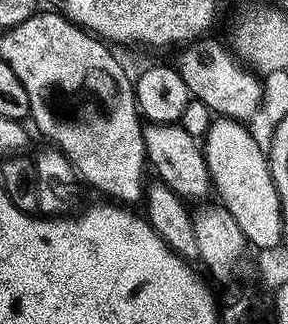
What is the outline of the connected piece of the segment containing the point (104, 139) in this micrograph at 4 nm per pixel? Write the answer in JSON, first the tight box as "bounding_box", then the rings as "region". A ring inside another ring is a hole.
{"bounding_box":[30,29,148,205],"region":[[[79,29],[79,30],[78,30],[78,31],[77,31],[77,32],[76,32],[76,33],[72,33],[72,32],[71,32],[71,31],[69,31],[69,30],[66,30],[66,43],[54,43],[54,39],[50,39],[50,43],[38,43],[38,47],[34,47],[34,51],[42,51],[42,55],[30,55],[30,59],[34,59],[34,63],[38,63],[38,75],[30,75],[30,114],[31,114],[31,116],[32,116],[32,123],[35,123],[35,125],[36,125],[36,126],[38,126],[38,131],[39,131],[39,133],[40,133],[40,134],[42,134],[42,135],[43,135],[43,137],[44,137],[44,138],[46,138],[46,139],[51,139],[51,141],[52,141],[52,142],[54,142],[54,143],[51,143],[51,144],[54,144],[54,145],[56,145],[56,147],[57,147],[57,150],[59,150],[59,151],[61,151],[61,152],[62,152],[62,153],[63,153],[63,154],[65,154],[65,155],[66,155],[66,156],[67,156],[67,158],[69,158],[69,159],[70,159],[70,160],[71,160],[71,162],[72,162],[72,163],[73,163],[73,165],[74,165],[74,167],[75,167],[75,169],[76,169],[76,171],[77,171],[77,172],[78,172],[78,174],[79,174],[79,176],[81,176],[81,178],[82,178],[82,179],[83,179],[83,180],[85,180],[85,182],[86,182],[86,183],[87,183],[87,184],[88,184],[88,182],[90,182],[90,183],[91,183],[91,185],[92,185],[92,186],[94,186],[94,187],[95,187],[95,189],[96,189],[96,190],[98,190],[98,191],[99,191],[99,193],[100,193],[100,194],[102,194],[102,195],[107,195],[107,197],[108,197],[108,198],[110,198],[110,199],[107,199],[107,200],[110,200],[110,201],[113,201],[113,202],[114,202],[114,203],[115,203],[115,204],[118,204],[118,205],[135,205],[135,204],[134,204],[134,203],[138,203],[138,202],[140,202],[140,204],[141,204],[141,203],[142,203],[142,202],[143,202],[143,199],[144,199],[144,192],[145,192],[145,191],[146,191],[146,190],[147,190],[147,187],[148,187],[148,180],[147,180],[147,181],[146,181],[146,171],[147,171],[147,175],[148,175],[148,160],[147,160],[147,158],[146,158],[146,142],[145,142],[145,141],[144,141],[144,119],[143,119],[143,116],[142,116],[142,115],[141,115],[141,114],[140,114],[140,110],[139,110],[139,105],[138,105],[138,98],[137,98],[137,96],[136,96],[136,95],[135,95],[135,84],[134,84],[134,83],[133,83],[133,82],[132,82],[132,79],[131,79],[131,81],[130,81],[130,79],[129,79],[129,77],[128,77],[128,76],[126,76],[126,71],[125,71],[125,69],[124,69],[124,68],[122,68],[122,67],[121,67],[121,65],[120,65],[120,64],[118,64],[118,63],[117,63],[117,61],[116,61],[116,60],[114,60],[114,55],[113,55],[113,53],[112,53],[112,52],[110,52],[110,51],[109,51],[109,50],[110,50],[110,51],[113,51],[113,50],[111,50],[111,48],[110,48],[110,47],[109,47],[109,46],[107,46],[107,44],[106,44],[106,43],[105,43],[105,42],[103,42],[103,40],[101,40],[101,39],[99,39],[99,38],[97,38],[97,37],[91,37],[91,36],[90,36],[90,35],[89,35],[89,34],[87,34],[87,32],[85,32],[85,31],[83,31],[83,30],[81,30],[81,29]],[[58,89],[61,89],[61,90],[63,90],[63,92],[64,92],[64,95],[62,95],[62,96],[61,96],[61,98],[60,98],[60,99],[59,99],[59,98],[57,98],[57,97],[56,97],[56,95],[55,95],[55,94],[54,94],[54,93],[55,93],[55,92],[56,92],[56,90],[58,90]],[[84,89],[86,89],[86,90],[87,90],[87,91],[88,91],[88,92],[89,92],[89,93],[90,93],[90,94],[92,94],[92,95],[96,95],[96,96],[97,96],[97,97],[98,97],[98,98],[100,98],[100,99],[102,99],[102,101],[103,101],[103,103],[104,103],[104,105],[92,105],[92,104],[90,104],[90,103],[89,103],[89,101],[88,101],[88,100],[86,100],[86,99],[84,99],[84,100],[82,100],[82,101],[81,101],[81,103],[80,103],[80,106],[78,106],[78,107],[77,107],[77,108],[76,108],[76,109],[75,109],[75,111],[74,111],[74,103],[73,103],[73,101],[72,101],[72,100],[71,100],[71,99],[72,99],[72,97],[73,97],[73,95],[74,95],[74,94],[76,94],[76,93],[80,93],[80,92],[82,92],[82,91],[83,91],[83,90],[84,90]],[[73,111],[74,111],[74,115],[75,115],[75,117],[76,117],[76,118],[77,118],[77,119],[78,119],[78,123],[79,123],[79,125],[80,125],[80,126],[82,126],[82,132],[80,132],[80,133],[79,133],[79,135],[78,135],[78,139],[77,139],[77,137],[76,137],[76,136],[74,136],[74,123],[73,123],[73,119],[74,119],[74,115],[73,115]]]}

